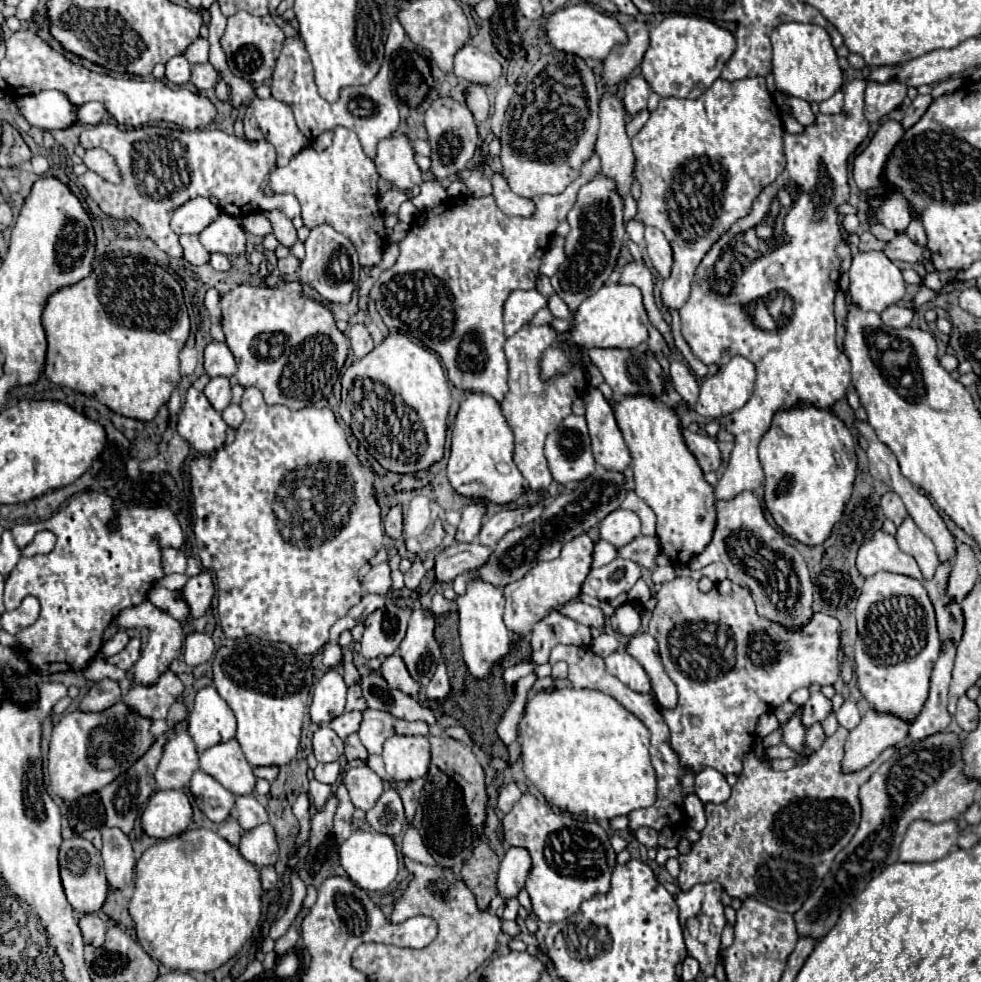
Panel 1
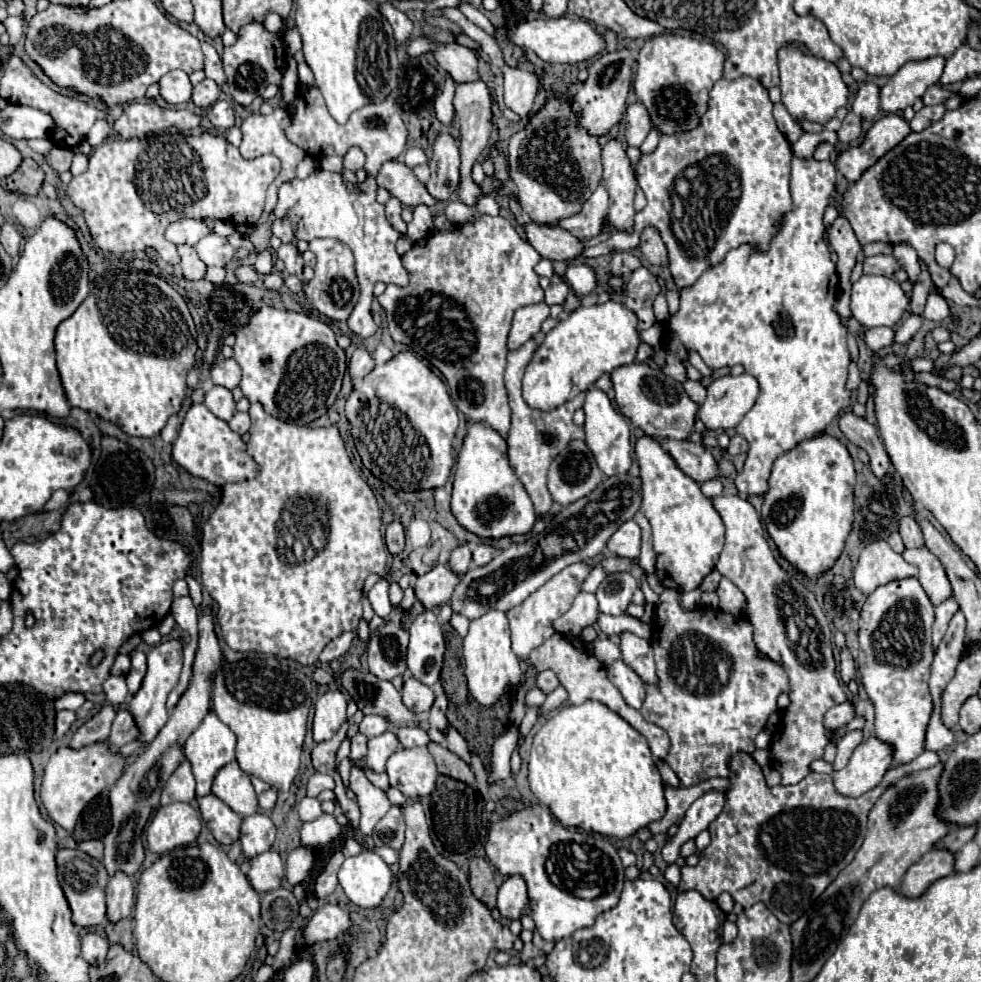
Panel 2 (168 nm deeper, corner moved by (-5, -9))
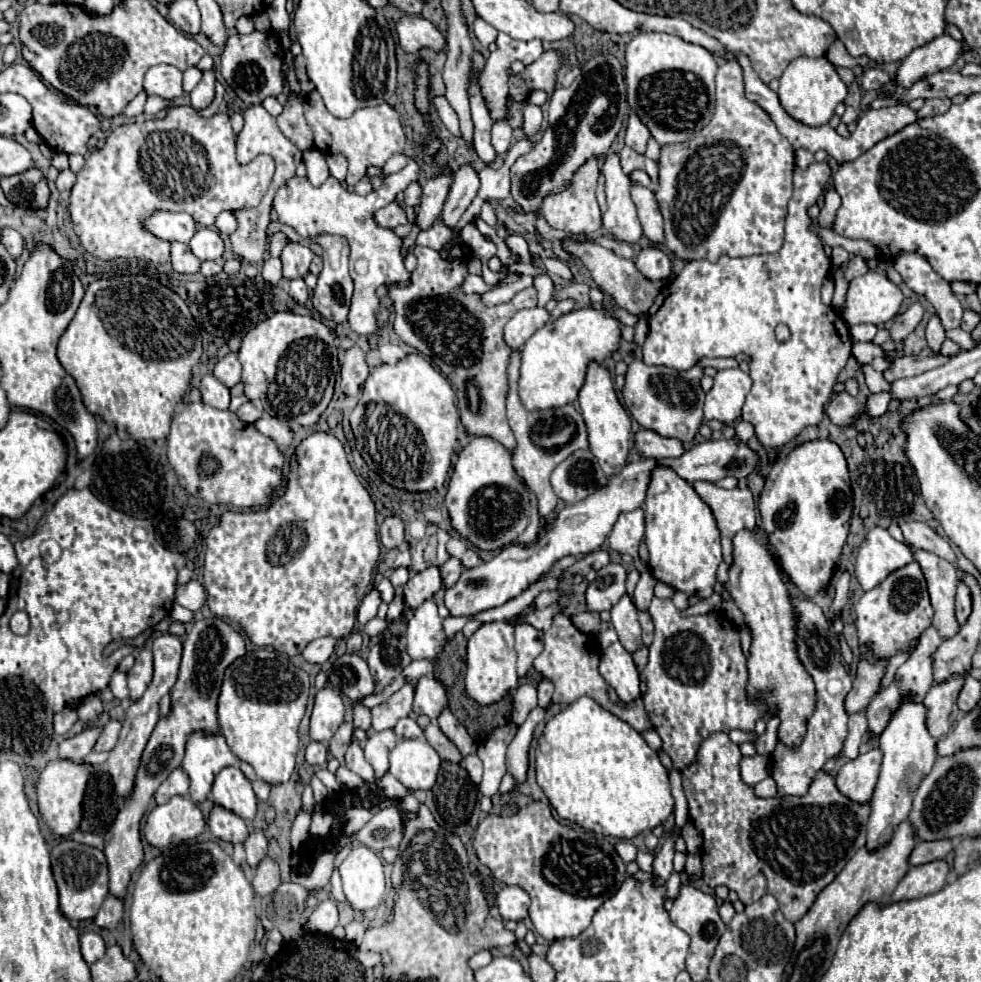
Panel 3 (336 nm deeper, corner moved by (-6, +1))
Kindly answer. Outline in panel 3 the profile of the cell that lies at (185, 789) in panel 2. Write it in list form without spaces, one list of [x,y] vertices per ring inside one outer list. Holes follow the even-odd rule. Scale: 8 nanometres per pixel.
[[[175,768],[167,780],[157,788],[155,792],[155,800],[157,804],[163,804],[167,802],[167,798],[173,798],[173,796],[187,796],[189,794],[189,776],[181,770],[181,768]]]

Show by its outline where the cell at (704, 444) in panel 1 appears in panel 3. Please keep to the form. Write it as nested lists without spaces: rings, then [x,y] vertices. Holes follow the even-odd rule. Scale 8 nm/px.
[[[641,430],[633,436],[635,448],[639,454],[647,458],[679,458],[687,452],[681,440],[677,438],[663,438],[653,430]]]

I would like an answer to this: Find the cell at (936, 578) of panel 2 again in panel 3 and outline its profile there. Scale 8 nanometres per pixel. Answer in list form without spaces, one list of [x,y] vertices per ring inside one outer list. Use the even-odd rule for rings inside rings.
[[[917,550],[913,556],[919,562],[927,580],[931,606],[935,610],[933,626],[939,630],[939,634],[943,634],[943,638],[951,638],[959,630],[959,624],[955,620],[955,604],[953,604],[955,588],[959,584],[957,568],[951,562],[939,558],[937,554],[925,550]]]

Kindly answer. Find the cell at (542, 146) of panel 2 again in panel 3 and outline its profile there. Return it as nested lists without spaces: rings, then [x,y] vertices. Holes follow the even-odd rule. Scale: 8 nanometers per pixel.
[[[591,156],[573,174],[571,184],[567,186],[567,190],[561,190],[561,192],[555,192],[555,194],[549,194],[549,196],[543,198],[541,210],[539,210],[541,216],[553,228],[559,228],[559,230],[563,230],[567,234],[575,234],[575,236],[579,236],[579,234],[585,234],[585,236],[595,234],[601,228],[601,212],[599,212],[599,206],[595,202],[597,178],[599,178],[599,160],[595,156]]]

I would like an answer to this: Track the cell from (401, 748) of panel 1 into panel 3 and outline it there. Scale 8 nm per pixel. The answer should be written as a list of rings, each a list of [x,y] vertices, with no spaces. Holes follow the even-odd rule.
[[[401,740],[389,754],[389,772],[407,790],[431,790],[441,766],[439,754],[427,740]]]

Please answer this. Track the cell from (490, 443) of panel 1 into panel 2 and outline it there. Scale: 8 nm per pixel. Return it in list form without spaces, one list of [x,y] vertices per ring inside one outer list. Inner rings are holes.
[[[470,424],[464,444],[458,452],[452,490],[452,514],[464,530],[484,540],[528,534],[536,522],[532,500],[510,468],[506,452],[506,440],[486,424]]]

